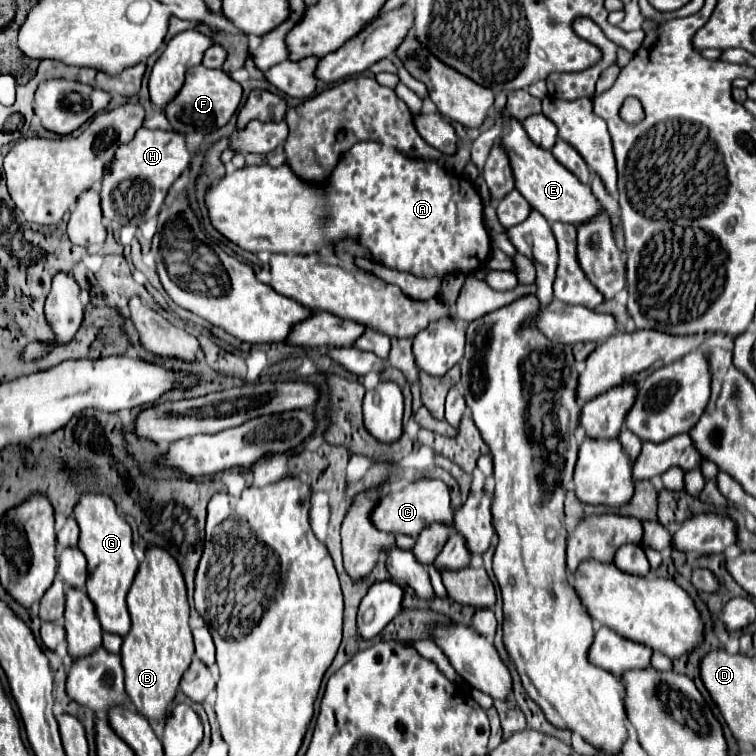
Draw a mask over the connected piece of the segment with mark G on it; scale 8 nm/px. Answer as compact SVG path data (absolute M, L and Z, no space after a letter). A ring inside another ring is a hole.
M84 491L74 507L74 517L80 525L80 543L88 559L88 583L86 591L90 601L96 605L96 615L100 625L108 633L126 637L130 631L130 615L126 607L126 595L138 571L138 561L132 547L132 529L120 517L112 497L100 491Z

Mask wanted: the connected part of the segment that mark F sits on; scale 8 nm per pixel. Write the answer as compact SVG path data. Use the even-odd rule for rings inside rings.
M202 65L190 67L186 71L184 87L178 91L178 95L162 109L166 115L170 127L178 133L210 133L220 127L224 127L234 111L238 109L242 99L242 87L232 81L224 71L218 69L206 69Z

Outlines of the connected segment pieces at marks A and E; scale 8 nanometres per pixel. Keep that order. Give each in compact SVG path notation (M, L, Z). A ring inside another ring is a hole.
M370 141L356 143L356 147L344 155L326 187L310 187L304 181L300 183L286 163L276 169L270 165L252 165L224 175L208 189L204 203L212 227L228 241L252 253L268 251L308 255L330 249L336 239L352 237L368 247L374 259L384 267L408 271L420 277L446 277L452 271L468 275L476 269L482 269L490 255L490 237L484 227L482 199L468 179L450 175L434 161L408 159L394 147Z
M512 119L510 123L512 123L512 131L502 137L502 145L506 147L508 157L512 159L516 189L532 205L532 209L542 213L550 223L560 221L560 223L570 223L570 225L582 225L582 223L592 221L592 217L600 215L602 205L594 197L590 183L580 183L576 175L570 173L566 167L562 167L550 151L536 147L528 139L526 131L522 129L522 123L518 123L516 119Z

